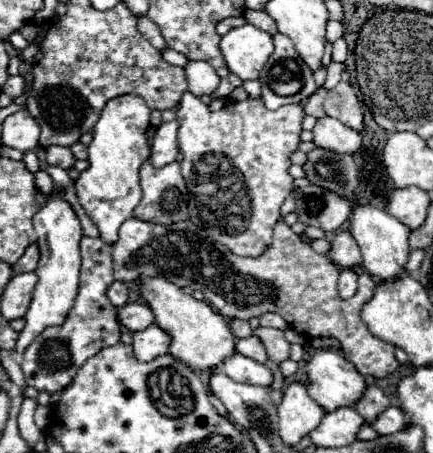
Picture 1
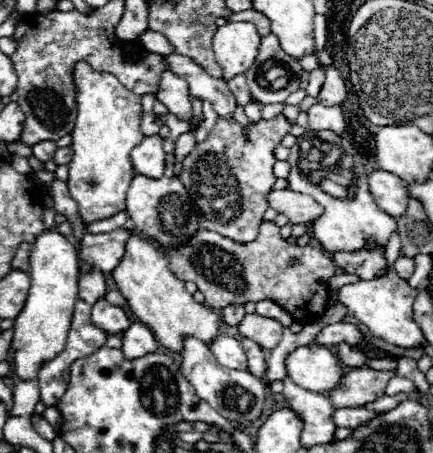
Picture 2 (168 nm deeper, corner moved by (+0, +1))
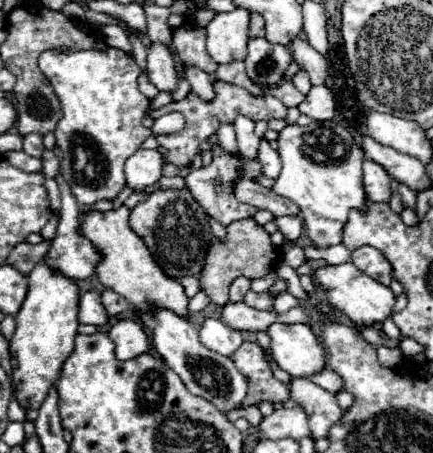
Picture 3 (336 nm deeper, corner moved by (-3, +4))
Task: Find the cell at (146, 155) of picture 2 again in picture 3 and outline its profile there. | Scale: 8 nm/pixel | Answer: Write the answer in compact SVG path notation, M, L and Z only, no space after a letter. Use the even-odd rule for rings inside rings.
M140 148L134 156L126 162L126 182L134 190L142 190L150 184L156 184L162 176L164 158L158 150Z

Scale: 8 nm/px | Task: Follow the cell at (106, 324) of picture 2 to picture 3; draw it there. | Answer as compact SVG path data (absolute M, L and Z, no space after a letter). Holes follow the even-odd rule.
M96 290L84 292L80 296L80 312L78 312L78 320L82 324L94 324L94 326L104 326L108 324L110 316L106 312L106 308L100 302L100 294Z

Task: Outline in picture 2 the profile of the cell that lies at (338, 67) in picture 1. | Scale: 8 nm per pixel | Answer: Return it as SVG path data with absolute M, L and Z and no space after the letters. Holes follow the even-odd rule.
M315 69L315 71L309 73L307 87L305 87L305 91L307 91L309 97L317 97L317 95L319 95L319 89L321 89L321 85L323 85L323 79L325 79L323 69Z

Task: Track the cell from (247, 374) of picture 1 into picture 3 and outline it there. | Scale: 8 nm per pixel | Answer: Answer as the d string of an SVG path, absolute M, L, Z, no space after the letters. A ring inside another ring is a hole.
M208 318L202 324L200 340L204 346L208 346L210 350L214 350L222 356L232 356L240 348L240 344L244 342L238 330L226 326L224 322L214 320L214 318Z

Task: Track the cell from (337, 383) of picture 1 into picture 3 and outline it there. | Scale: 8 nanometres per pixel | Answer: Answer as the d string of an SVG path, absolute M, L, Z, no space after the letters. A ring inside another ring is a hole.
M272 324L268 328L274 360L294 378L312 378L326 368L326 350L314 336L310 324Z

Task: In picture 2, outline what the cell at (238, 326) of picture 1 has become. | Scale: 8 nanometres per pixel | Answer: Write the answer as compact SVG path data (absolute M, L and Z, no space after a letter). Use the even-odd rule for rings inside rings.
M231 303L227 305L223 311L221 311L221 319L227 323L227 325L237 325L245 315L245 307L239 305L239 303Z

